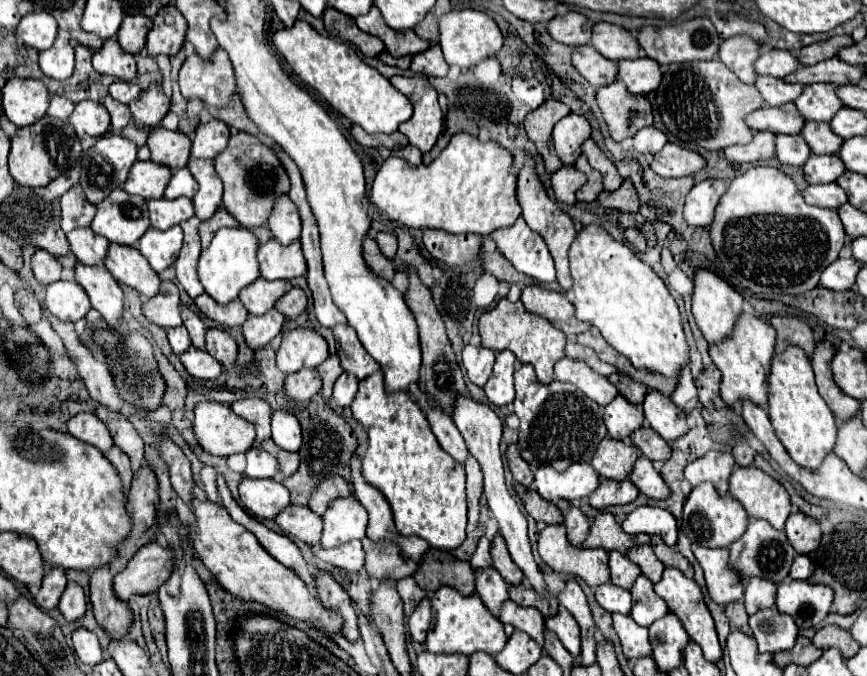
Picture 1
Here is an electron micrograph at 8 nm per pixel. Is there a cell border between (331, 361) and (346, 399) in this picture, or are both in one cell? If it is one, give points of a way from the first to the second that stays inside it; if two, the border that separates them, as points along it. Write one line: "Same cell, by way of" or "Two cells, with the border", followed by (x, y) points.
Two cells, with the border (332, 400), (334, 384), (336, 383), (336, 380), (338, 380), (338, 378), (343, 373), (345, 373)

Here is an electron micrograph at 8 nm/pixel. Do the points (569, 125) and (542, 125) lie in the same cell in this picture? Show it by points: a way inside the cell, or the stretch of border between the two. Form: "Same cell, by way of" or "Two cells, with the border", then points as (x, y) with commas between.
Two cells, with the border (563, 165), (554, 148), (552, 132), (554, 126), (564, 116), (571, 113)

